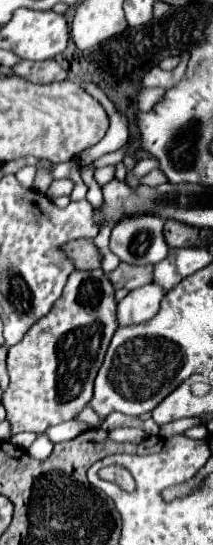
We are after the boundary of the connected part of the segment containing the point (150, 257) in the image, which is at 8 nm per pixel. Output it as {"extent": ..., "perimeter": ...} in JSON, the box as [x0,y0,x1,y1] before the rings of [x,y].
{"extent":[110,215,168,265],"perimeter":[[[160,215],[122,217],[112,229],[110,251],[130,265],[160,263],[168,255],[164,221]]]}

